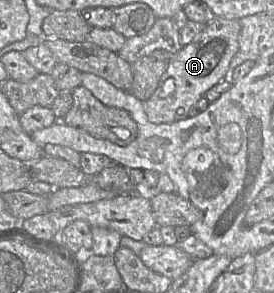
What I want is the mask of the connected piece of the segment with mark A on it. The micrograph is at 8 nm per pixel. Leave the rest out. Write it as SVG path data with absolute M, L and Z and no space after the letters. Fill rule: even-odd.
M216 17L198 37L174 54L155 92L143 101L144 111L151 123L173 123L189 117L189 111L195 103L214 85L224 80L239 48L240 29L239 20Z

